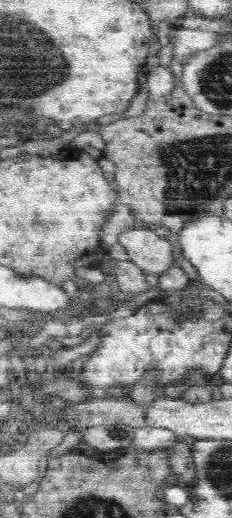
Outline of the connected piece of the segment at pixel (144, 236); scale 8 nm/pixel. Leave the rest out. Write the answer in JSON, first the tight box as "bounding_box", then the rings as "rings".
{"bounding_box":[118,227,176,279],"rings":[[[135,227],[118,237],[128,253],[128,260],[146,276],[161,279],[176,262],[172,241],[155,234],[153,230]]]}

